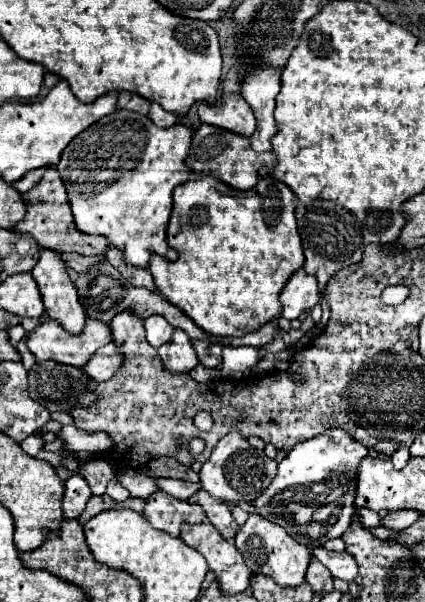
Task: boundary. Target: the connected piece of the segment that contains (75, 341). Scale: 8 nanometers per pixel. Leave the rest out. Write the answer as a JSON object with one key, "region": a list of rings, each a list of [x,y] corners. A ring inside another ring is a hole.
{"region":[[[49,318],[27,334],[27,348],[37,362],[53,360],[69,366],[85,366],[89,356],[109,342],[109,326],[97,324],[97,320],[87,320],[81,336],[69,336]]]}

